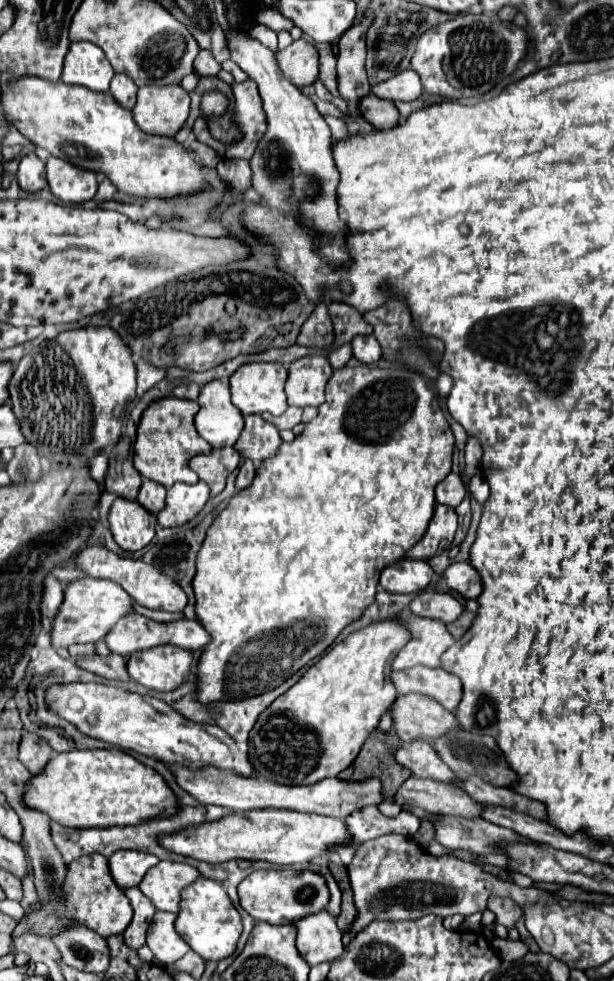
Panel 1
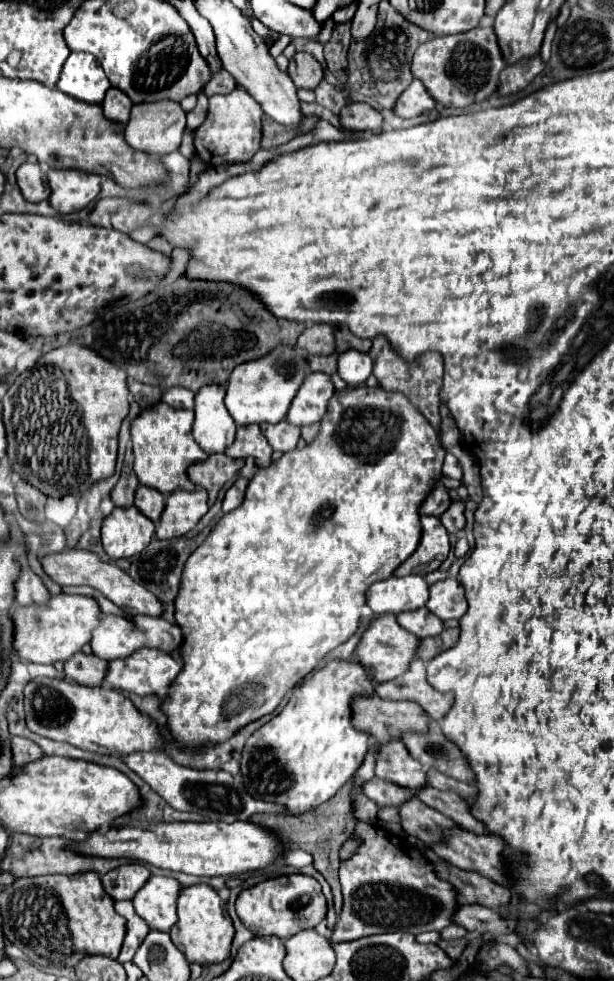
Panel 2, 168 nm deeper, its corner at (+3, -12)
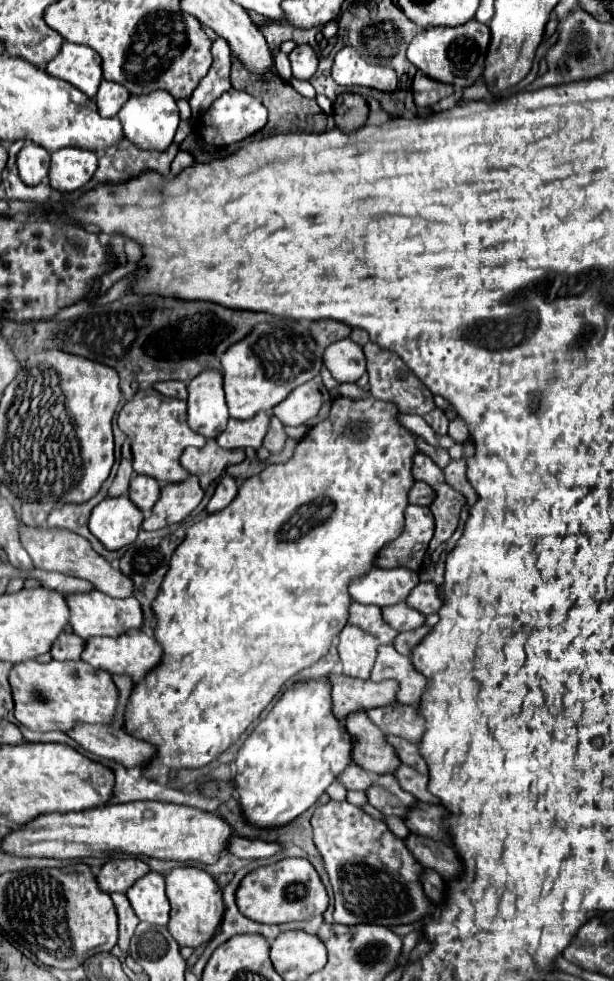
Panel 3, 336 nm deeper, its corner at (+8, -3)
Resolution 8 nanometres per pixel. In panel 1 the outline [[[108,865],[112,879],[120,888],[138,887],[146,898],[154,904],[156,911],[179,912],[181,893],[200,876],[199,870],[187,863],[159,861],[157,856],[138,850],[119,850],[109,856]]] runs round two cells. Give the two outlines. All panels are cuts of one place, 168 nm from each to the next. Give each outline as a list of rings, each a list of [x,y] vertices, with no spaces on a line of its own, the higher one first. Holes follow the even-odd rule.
[[[129,849],[119,850],[108,859],[112,879],[122,889],[138,887],[144,875],[158,862],[154,854]]]
[[[159,861],[144,875],[138,888],[154,904],[156,911],[177,914],[181,893],[199,876],[199,870],[190,864]]]

